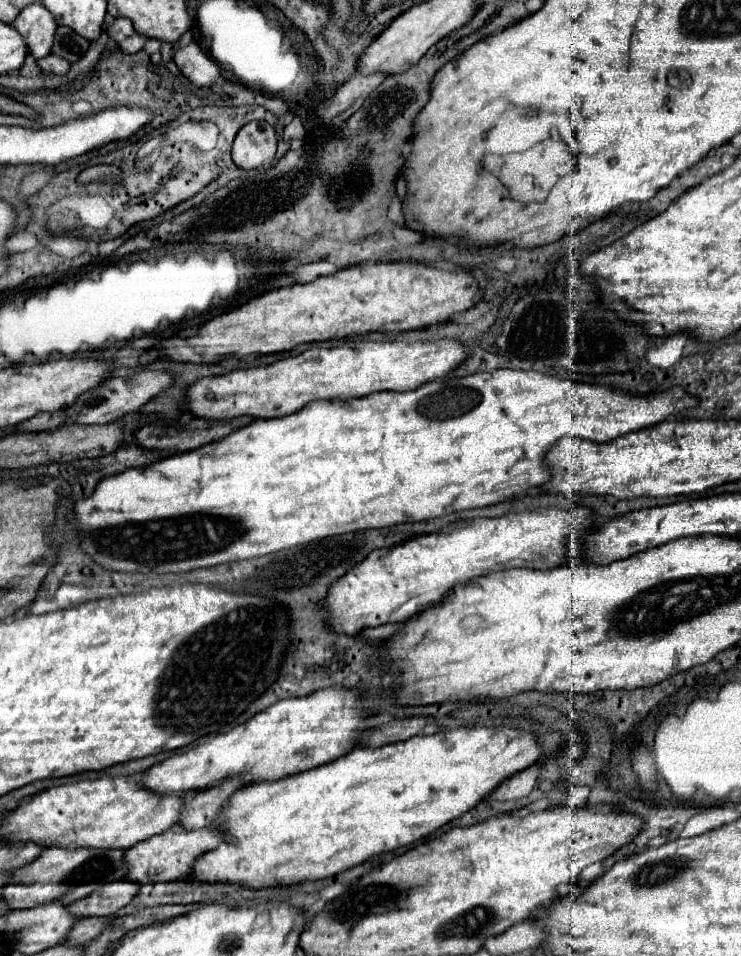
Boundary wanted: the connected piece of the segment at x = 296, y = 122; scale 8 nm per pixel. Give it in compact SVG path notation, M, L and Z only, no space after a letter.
M296 116L286 128L284 128L284 140L292 142L292 140L302 140L304 138L304 126L300 122L300 118Z

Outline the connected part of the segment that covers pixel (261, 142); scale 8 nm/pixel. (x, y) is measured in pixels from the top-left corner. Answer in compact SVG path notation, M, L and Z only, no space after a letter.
M262 120L248 122L236 134L232 146L232 160L242 170L264 168L266 164L274 162L276 146L278 146L278 136L274 126Z

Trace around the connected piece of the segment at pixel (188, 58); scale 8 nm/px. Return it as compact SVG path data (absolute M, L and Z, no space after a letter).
M188 44L174 54L176 66L198 88L210 88L220 80L220 68L210 60L198 44Z

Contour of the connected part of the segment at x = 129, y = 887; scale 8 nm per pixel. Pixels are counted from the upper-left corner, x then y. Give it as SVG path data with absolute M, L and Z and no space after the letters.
M118 880L100 886L96 892L86 896L84 900L70 904L72 912L80 912L82 916L110 916L132 902L132 898L138 894L140 884L130 880Z

